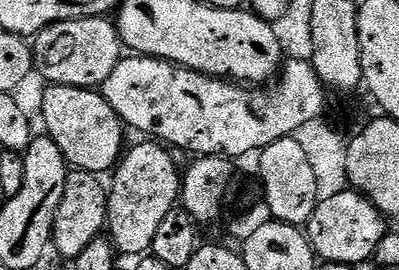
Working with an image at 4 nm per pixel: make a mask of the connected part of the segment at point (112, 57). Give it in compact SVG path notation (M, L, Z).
M82 17L76 21L62 21L42 29L33 38L33 69L52 85L68 85L98 90L113 75L117 63L124 56L125 46L119 39L114 20L102 17Z

